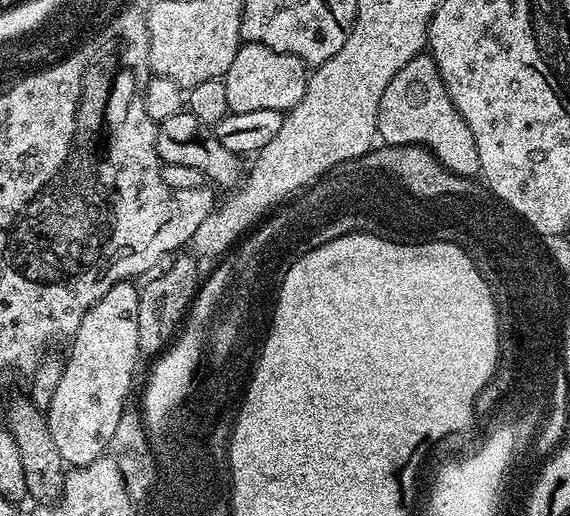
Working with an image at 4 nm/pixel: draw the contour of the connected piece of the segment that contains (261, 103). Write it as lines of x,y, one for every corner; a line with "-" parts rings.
245,42
237,49
235,62
231,62
223,79
227,86
227,106
230,112
247,110
285,112
294,108
303,98
307,83
307,65
297,56
276,52
262,44

